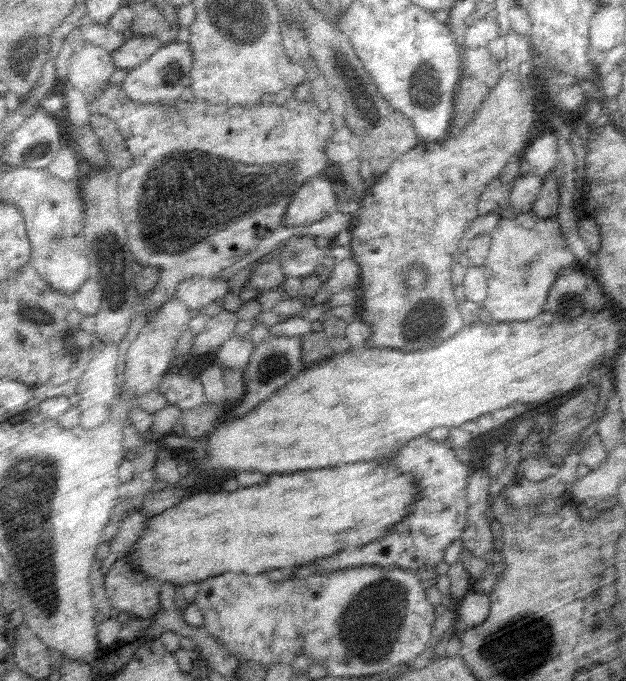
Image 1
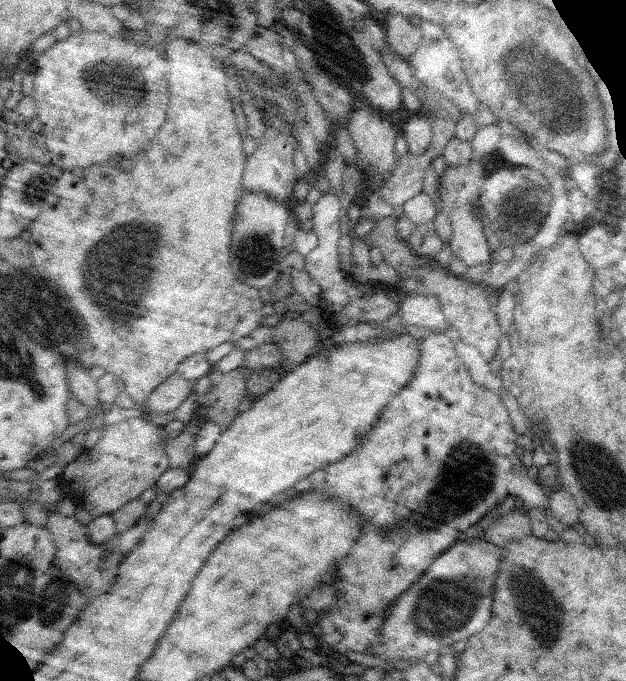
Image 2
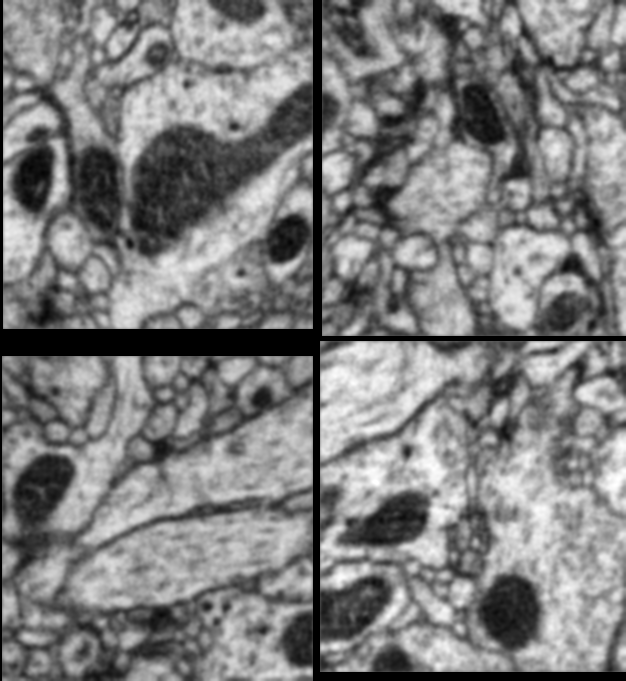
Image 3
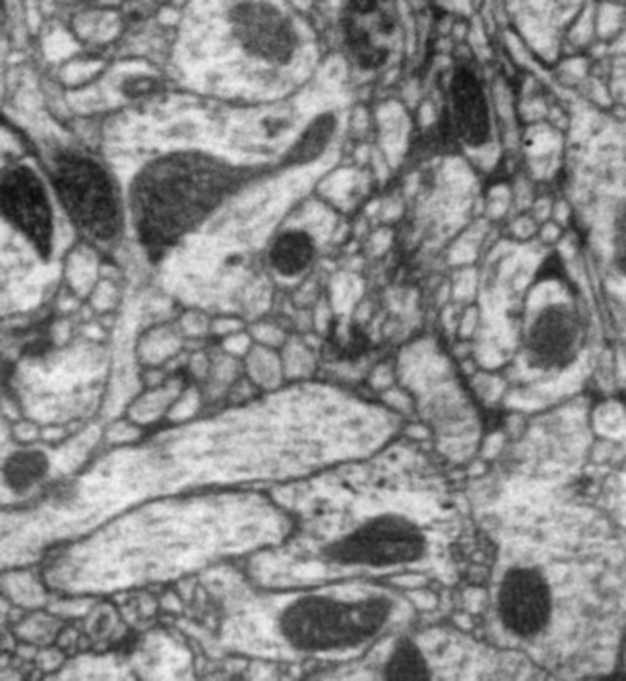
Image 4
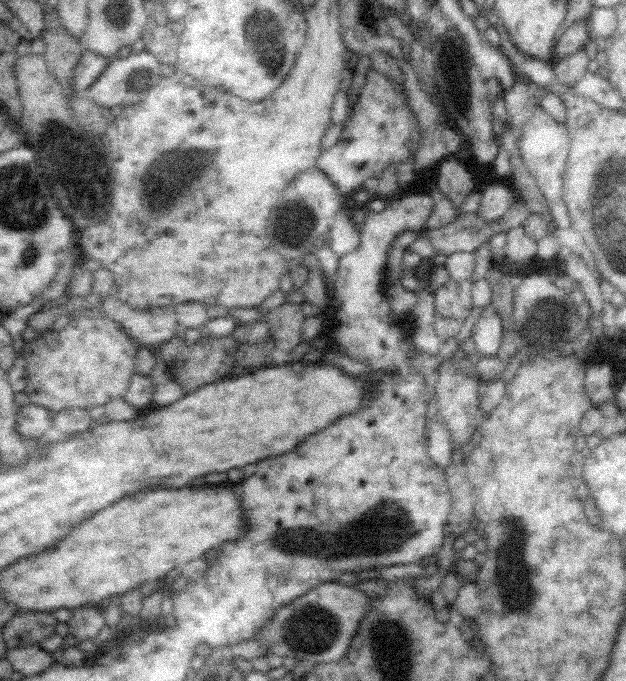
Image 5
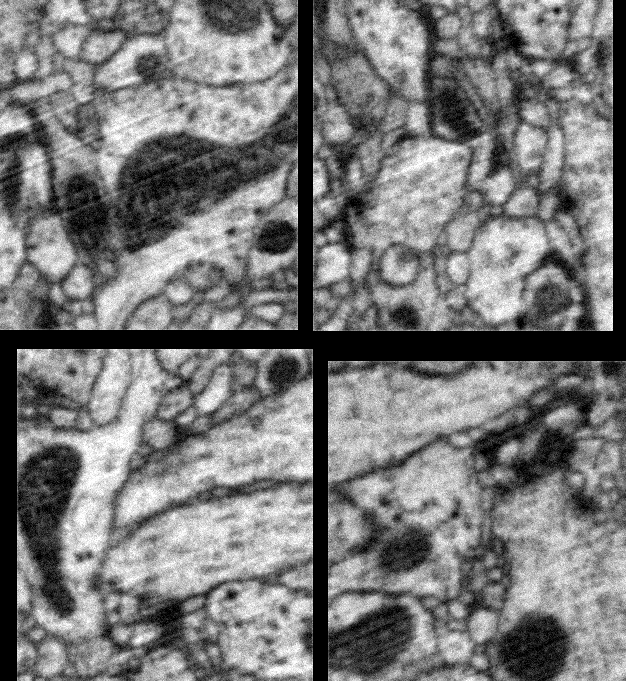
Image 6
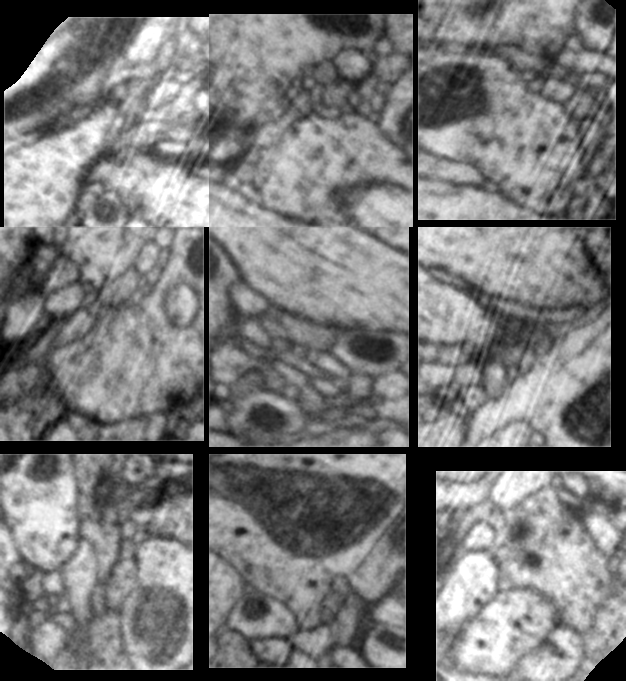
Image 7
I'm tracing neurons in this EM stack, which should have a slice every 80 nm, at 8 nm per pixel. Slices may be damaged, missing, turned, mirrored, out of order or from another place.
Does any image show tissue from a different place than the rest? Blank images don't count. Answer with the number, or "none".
none

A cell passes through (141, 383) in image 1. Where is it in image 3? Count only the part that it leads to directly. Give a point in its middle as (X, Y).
(161, 365)

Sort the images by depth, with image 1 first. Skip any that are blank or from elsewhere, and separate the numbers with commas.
1, 7, 6, 3, 4, 2, 5

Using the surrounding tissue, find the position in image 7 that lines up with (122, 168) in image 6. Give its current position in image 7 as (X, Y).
(342, 553)

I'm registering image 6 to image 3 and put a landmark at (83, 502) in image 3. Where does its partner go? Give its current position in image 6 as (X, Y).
(91, 489)

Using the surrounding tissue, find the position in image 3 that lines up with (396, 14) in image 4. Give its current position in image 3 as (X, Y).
(401, 13)

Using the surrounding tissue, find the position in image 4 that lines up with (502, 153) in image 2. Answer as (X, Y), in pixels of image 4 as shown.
(558, 260)

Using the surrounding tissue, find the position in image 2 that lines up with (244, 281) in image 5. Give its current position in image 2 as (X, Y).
(228, 319)

